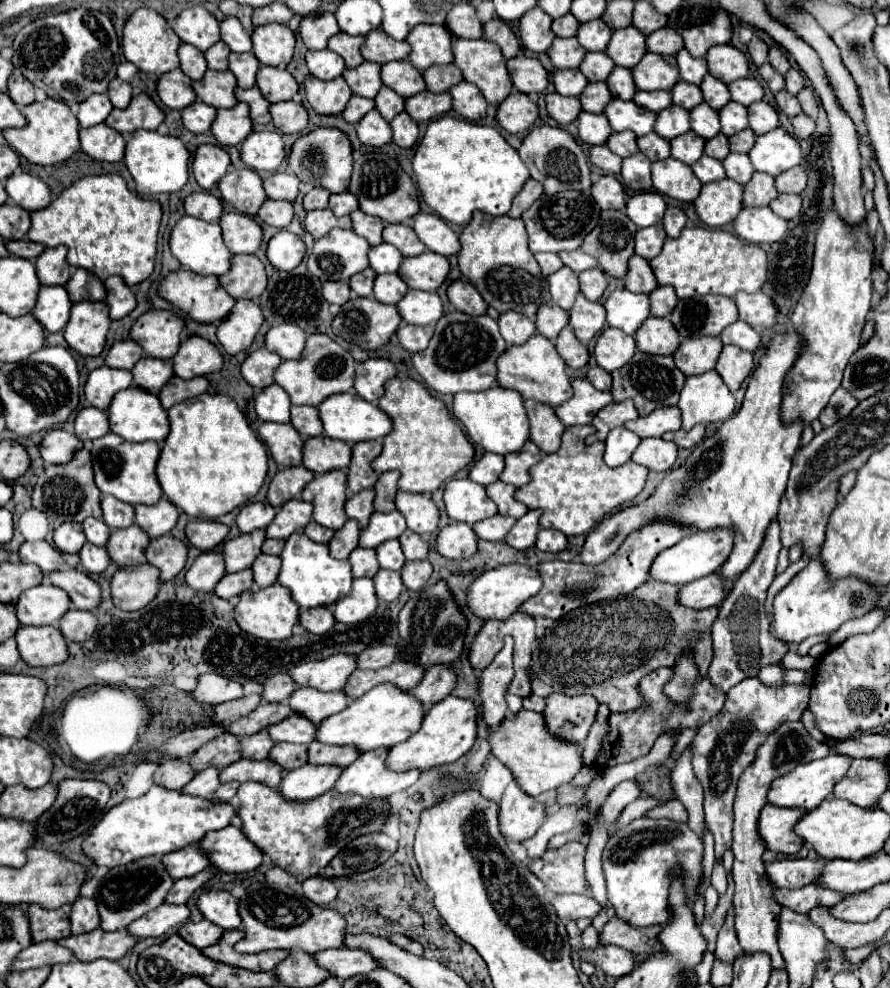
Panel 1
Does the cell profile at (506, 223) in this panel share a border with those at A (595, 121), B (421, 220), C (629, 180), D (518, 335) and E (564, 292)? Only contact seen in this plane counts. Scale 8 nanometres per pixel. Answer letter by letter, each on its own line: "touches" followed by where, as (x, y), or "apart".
A: apart
B: touches (459, 242)
C: apart
D: touches (520, 313)
E: touches (549, 289)

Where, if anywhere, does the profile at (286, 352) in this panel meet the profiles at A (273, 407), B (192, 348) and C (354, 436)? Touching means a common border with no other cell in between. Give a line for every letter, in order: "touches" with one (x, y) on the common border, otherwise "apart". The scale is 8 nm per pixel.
A: apart
B: apart
C: apart

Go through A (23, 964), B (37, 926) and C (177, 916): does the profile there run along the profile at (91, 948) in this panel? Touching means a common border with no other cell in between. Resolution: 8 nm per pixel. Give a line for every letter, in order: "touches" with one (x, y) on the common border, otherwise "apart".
A: touches (67, 948)
B: touches (63, 938)
C: touches (130, 934)

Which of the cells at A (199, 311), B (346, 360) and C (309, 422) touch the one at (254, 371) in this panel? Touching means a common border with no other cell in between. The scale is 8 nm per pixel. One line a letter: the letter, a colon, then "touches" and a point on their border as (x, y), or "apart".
A: apart
B: touches (275, 370)
C: apart

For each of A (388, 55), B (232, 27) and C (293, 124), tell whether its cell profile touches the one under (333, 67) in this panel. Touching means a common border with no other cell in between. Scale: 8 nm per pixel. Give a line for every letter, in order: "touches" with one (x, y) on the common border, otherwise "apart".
A: apart
B: apart
C: apart

